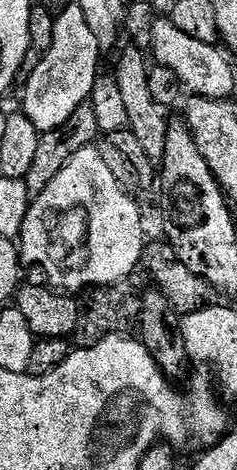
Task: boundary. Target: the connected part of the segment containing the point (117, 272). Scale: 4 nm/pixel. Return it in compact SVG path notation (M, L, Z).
M99 147L79 150L28 207L26 222L22 222L18 237L21 261L25 265L33 264L34 267L41 268L45 276L43 279L51 287L69 294L80 294L103 284L127 281L128 275L135 268L141 267L146 243L144 220L140 217L140 208L136 204L139 203L125 192L114 174L110 174L106 162L102 162Z

